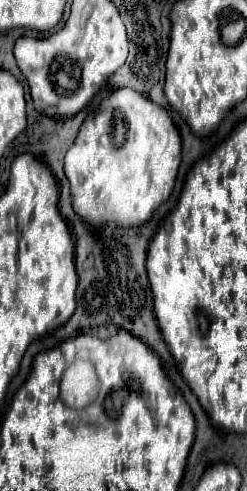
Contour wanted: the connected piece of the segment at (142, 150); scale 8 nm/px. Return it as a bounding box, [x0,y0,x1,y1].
[66,89,182,227]

